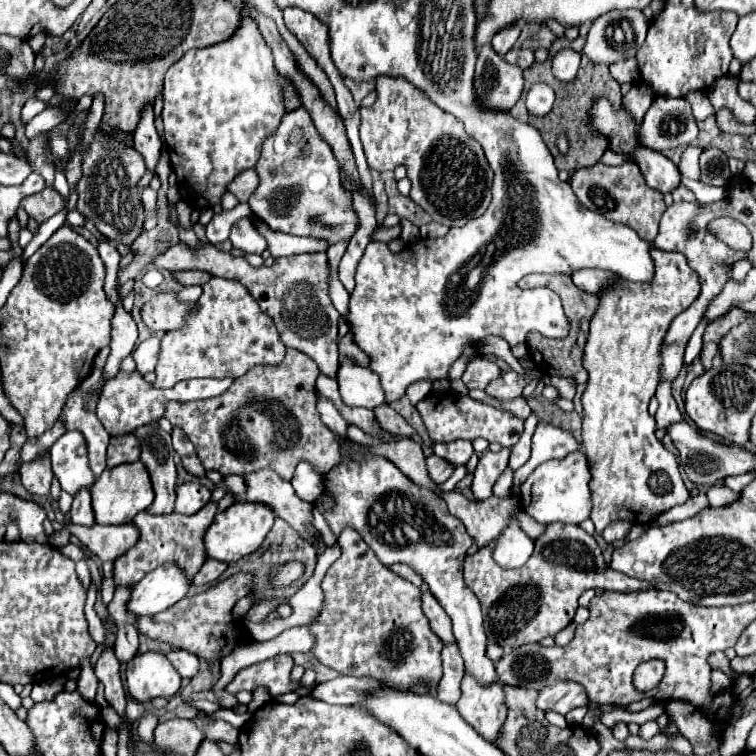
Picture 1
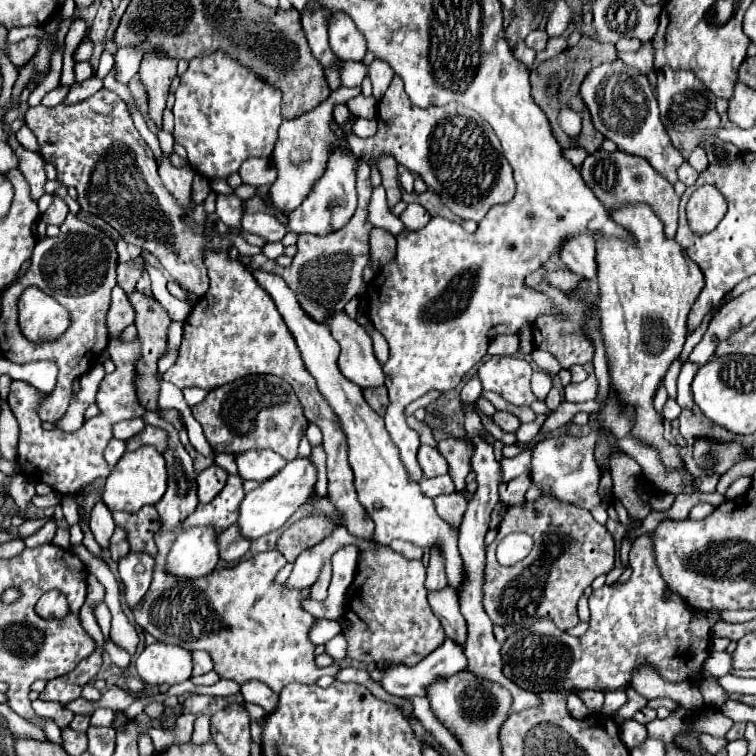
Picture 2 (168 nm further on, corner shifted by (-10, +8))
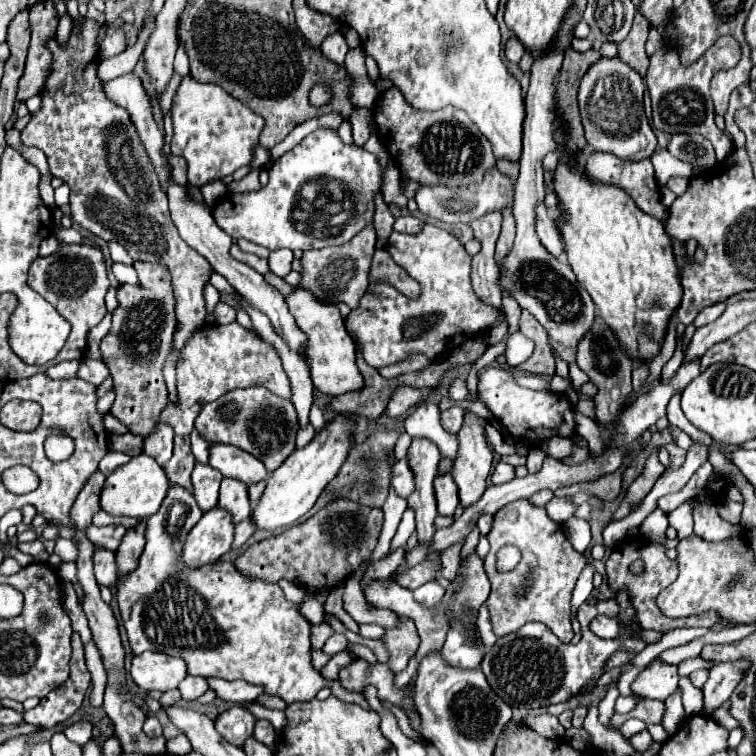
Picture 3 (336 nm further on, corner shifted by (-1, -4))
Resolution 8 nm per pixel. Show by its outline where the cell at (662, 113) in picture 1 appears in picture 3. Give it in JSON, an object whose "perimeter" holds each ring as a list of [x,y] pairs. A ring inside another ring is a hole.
{"perimeter":[[[724,36],[722,40],[718,40],[714,48],[710,48],[702,58],[698,58],[694,64],[688,64],[688,66],[680,62],[678,52],[674,48],[662,48],[656,54],[652,54],[646,84],[648,84],[648,92],[652,98],[654,128],[664,132],[666,136],[678,134],[678,132],[702,134],[704,138],[712,142],[712,146],[716,148],[716,158],[718,162],[722,162],[730,154],[732,142],[728,134],[718,130],[718,126],[714,124],[714,104],[710,98],[710,80],[718,70],[736,66],[740,62],[740,56],[742,56],[740,44],[732,36]]]}

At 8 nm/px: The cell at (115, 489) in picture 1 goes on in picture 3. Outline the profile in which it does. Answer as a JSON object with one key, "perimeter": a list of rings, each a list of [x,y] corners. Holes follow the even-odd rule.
{"perimeter":[[[140,454],[140,456],[132,458],[128,464],[124,464],[122,468],[116,468],[106,478],[106,484],[104,484],[102,496],[100,496],[100,506],[102,506],[102,510],[106,510],[112,516],[130,516],[130,518],[146,520],[154,512],[158,512],[162,500],[166,498],[168,488],[170,488],[170,484],[168,484],[164,470],[160,468],[160,464],[154,458],[150,458],[148,454]]]}

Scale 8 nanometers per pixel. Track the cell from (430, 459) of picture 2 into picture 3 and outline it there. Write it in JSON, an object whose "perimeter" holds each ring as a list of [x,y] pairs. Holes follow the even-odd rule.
{"perimeter":[[[406,458],[392,466],[392,482],[390,484],[400,498],[406,498],[414,490],[414,476],[410,476],[410,466],[406,464]]]}

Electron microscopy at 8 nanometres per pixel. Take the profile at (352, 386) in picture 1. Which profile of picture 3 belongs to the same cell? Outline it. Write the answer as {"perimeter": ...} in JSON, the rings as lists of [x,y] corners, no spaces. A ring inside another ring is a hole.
{"perimeter":[[[304,288],[292,290],[286,296],[286,304],[298,328],[306,334],[304,356],[306,356],[314,386],[320,392],[330,396],[338,396],[338,394],[346,394],[346,392],[354,392],[362,388],[364,378],[356,366],[356,346],[344,328],[344,320],[340,316],[338,306],[318,300],[310,290],[304,290]]]}

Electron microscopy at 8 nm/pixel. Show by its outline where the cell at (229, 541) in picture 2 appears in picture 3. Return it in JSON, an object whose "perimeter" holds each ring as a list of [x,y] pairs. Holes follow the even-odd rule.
{"perimeter":[[[248,516],[248,518],[244,518],[238,526],[236,526],[236,538],[234,538],[234,548],[238,548],[238,546],[242,546],[252,534],[254,534],[254,530],[256,530],[256,526],[254,526],[254,522],[252,522],[252,518]]]}

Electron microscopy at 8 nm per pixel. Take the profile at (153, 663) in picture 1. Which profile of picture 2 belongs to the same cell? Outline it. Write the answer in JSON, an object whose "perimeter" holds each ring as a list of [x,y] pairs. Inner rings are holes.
{"perimeter":[[[155,642],[145,646],[135,666],[145,684],[173,686],[191,678],[191,652],[173,644]]]}

